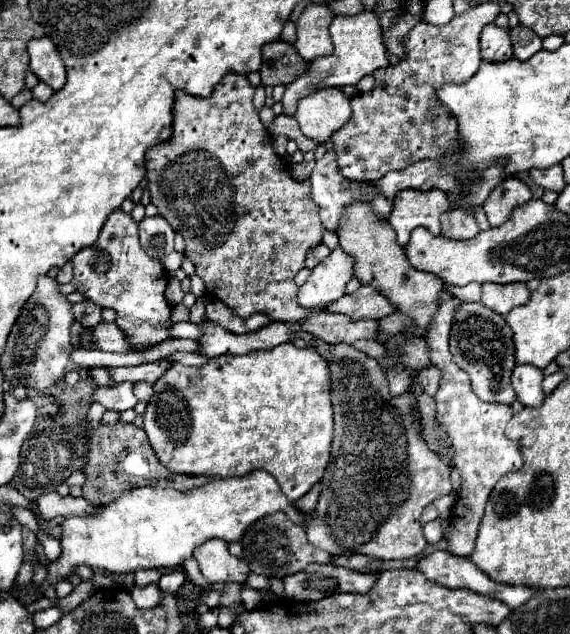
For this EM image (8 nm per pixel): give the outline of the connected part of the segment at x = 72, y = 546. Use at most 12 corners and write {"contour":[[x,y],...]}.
{"contour":[[264,470],[136,488],[64,518],[48,584],[80,564],[174,568],[206,540],[298,512]]}

